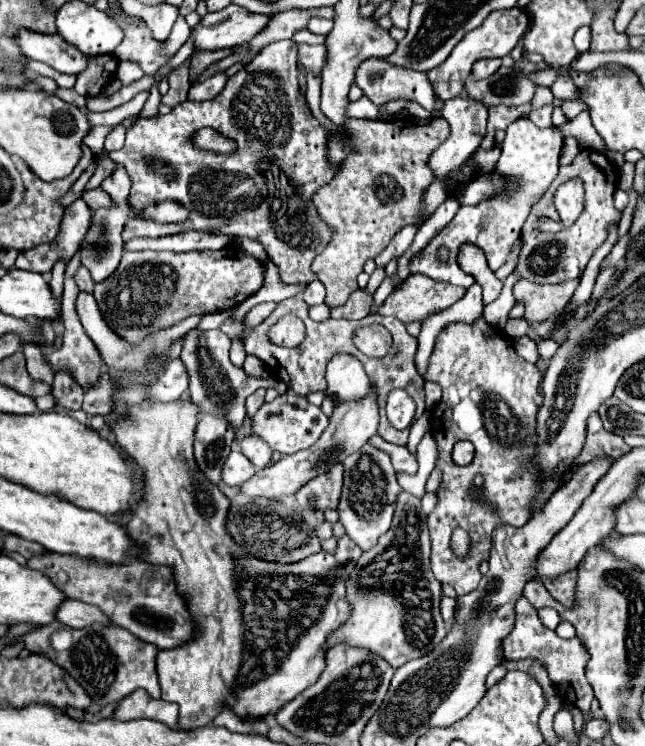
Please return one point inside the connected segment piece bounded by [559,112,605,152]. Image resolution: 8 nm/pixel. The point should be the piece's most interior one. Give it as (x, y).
(581, 128)

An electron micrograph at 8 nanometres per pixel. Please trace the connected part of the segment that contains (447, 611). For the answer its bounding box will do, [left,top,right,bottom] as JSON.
[441,596,455,622]

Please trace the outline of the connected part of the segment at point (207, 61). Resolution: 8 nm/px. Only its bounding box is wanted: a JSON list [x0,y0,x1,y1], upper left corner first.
[189,48,232,84]

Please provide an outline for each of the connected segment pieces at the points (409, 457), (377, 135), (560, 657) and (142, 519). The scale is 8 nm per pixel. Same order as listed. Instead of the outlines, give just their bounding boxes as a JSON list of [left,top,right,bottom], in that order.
[[371,434,417,474],[311,116,449,308],[503,598,593,714],[77,292,351,730]]

